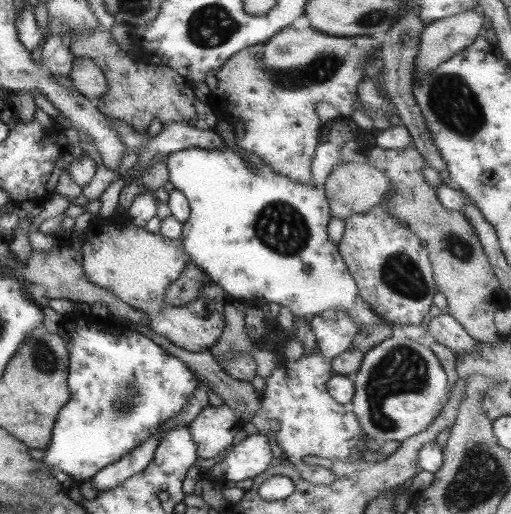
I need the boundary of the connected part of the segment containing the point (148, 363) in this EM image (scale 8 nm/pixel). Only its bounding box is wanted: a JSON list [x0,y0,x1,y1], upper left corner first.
[42,325,200,483]

